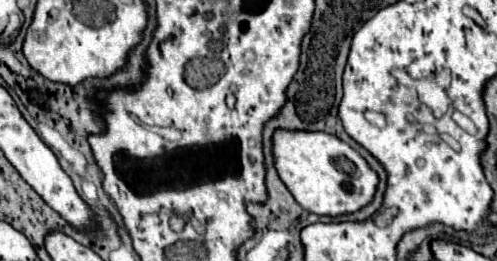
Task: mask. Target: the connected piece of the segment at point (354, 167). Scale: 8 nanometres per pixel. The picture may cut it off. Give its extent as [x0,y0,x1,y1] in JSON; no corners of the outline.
[274,129,380,217]

